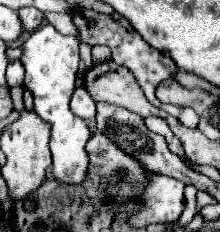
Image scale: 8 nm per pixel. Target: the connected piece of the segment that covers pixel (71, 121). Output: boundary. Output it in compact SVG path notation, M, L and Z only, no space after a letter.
M52 24L40 26L30 38L22 44L22 66L28 68L28 76L24 76L24 88L28 88L34 96L34 112L50 124L52 138L52 178L64 184L82 184L88 172L88 152L86 142L90 138L90 130L82 118L78 118L70 110L70 98L74 92L74 80L79 65L79 41L74 36L60 34Z

